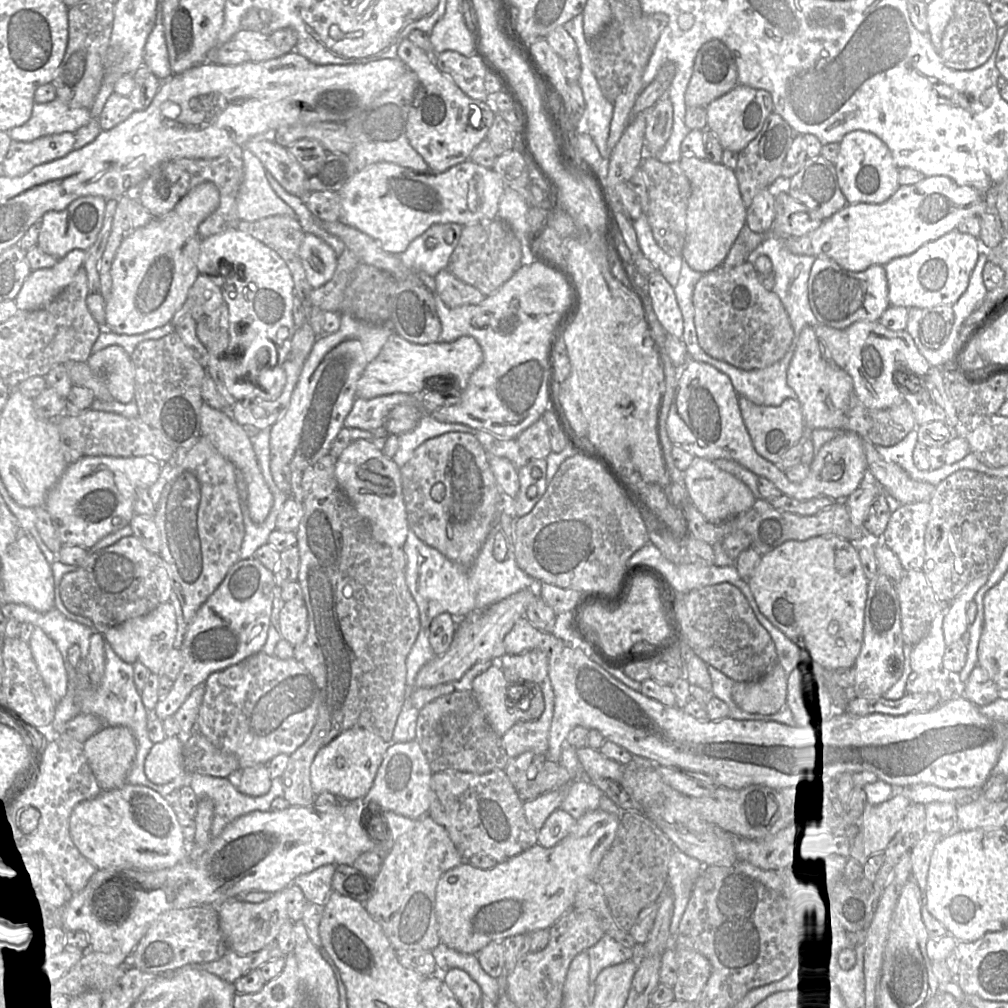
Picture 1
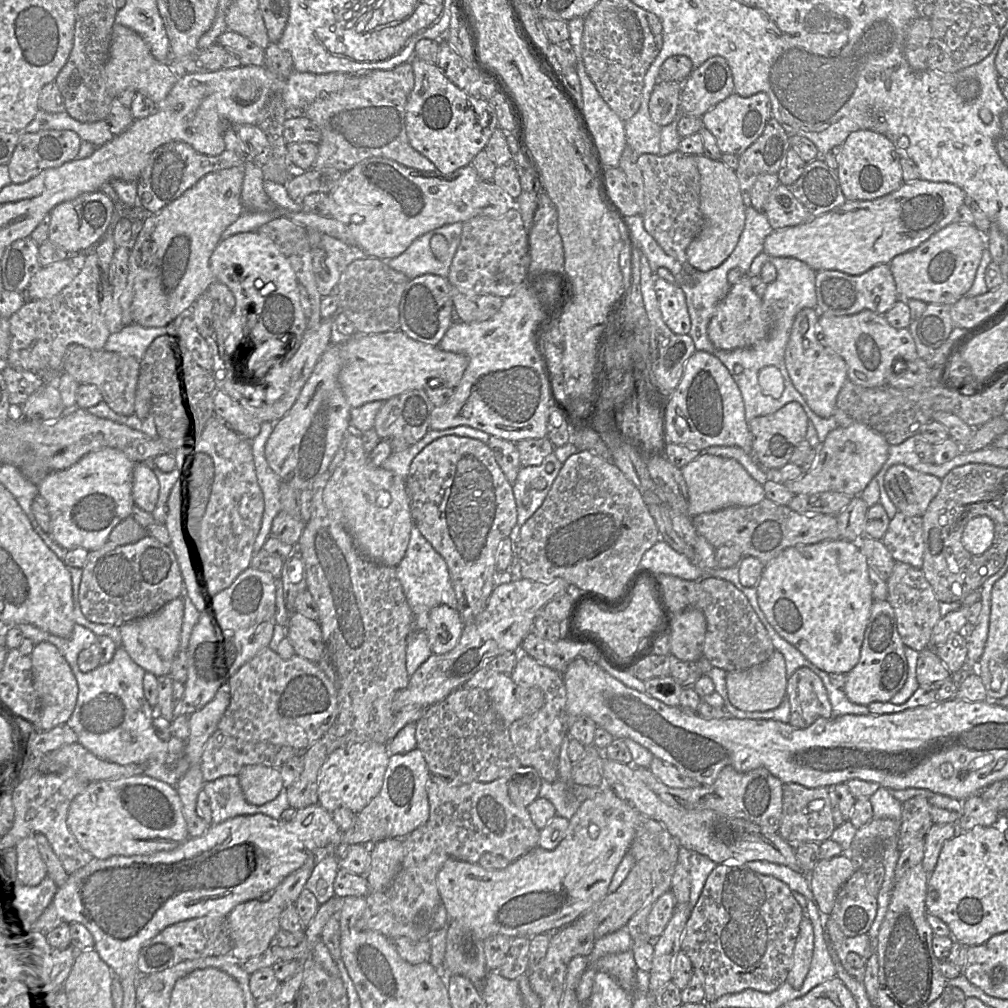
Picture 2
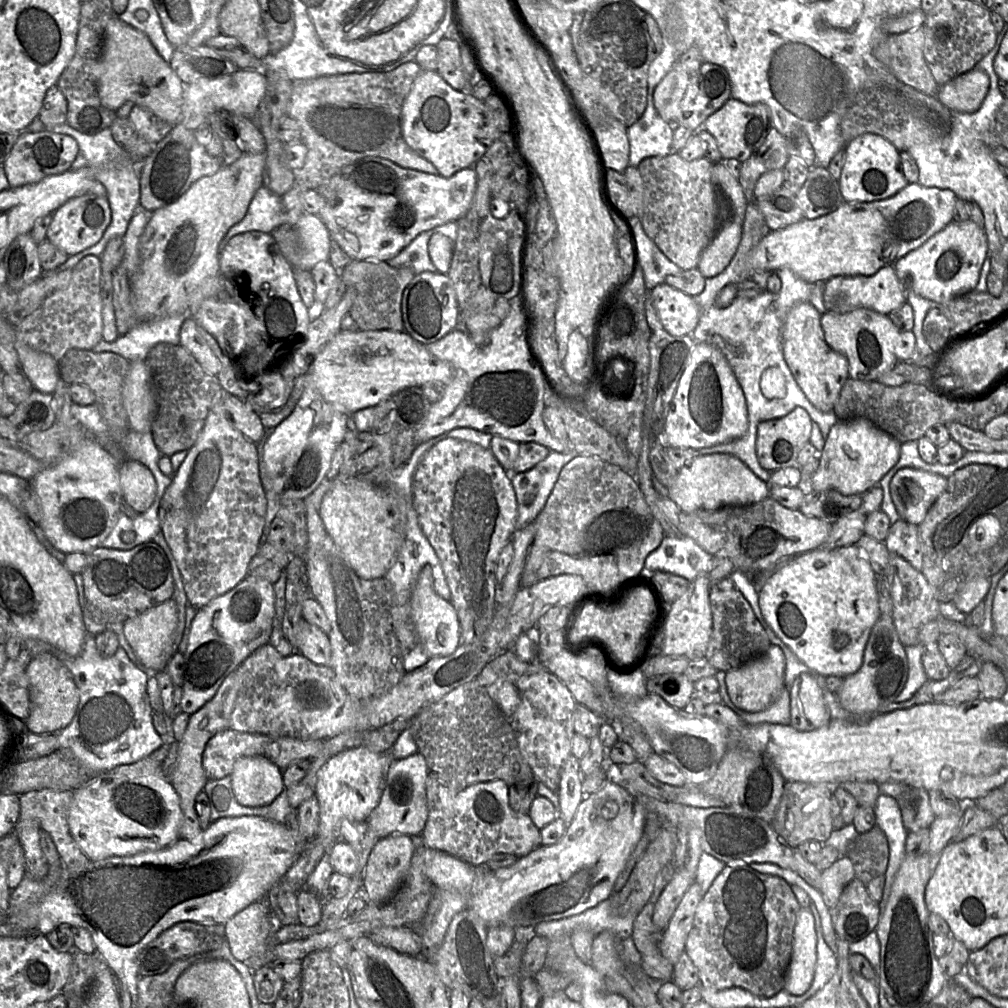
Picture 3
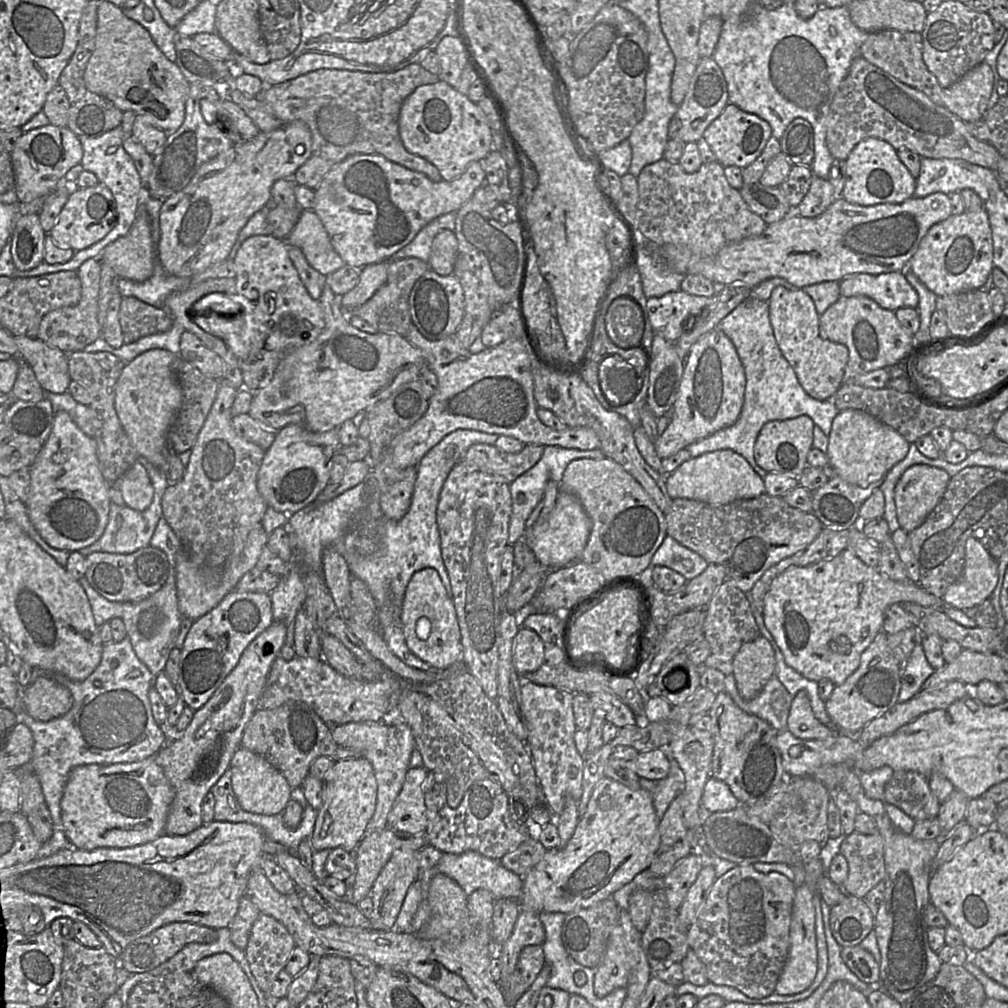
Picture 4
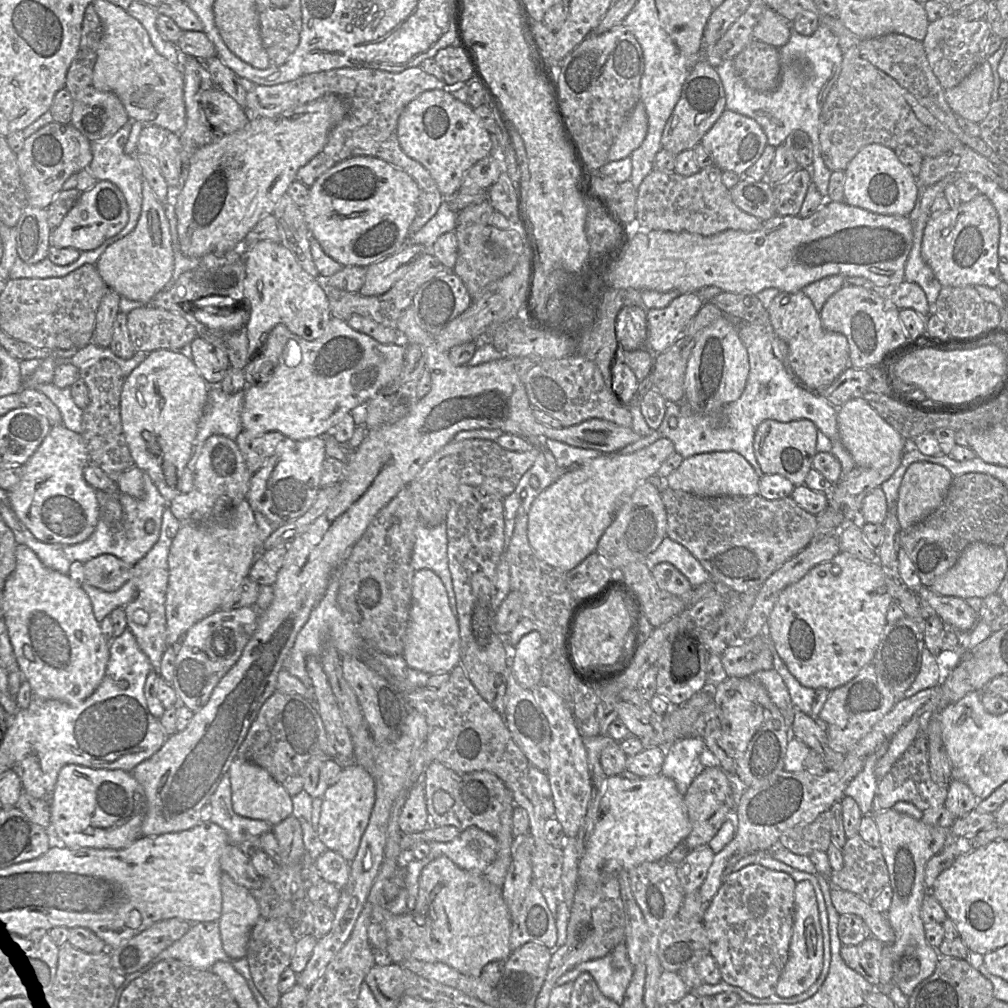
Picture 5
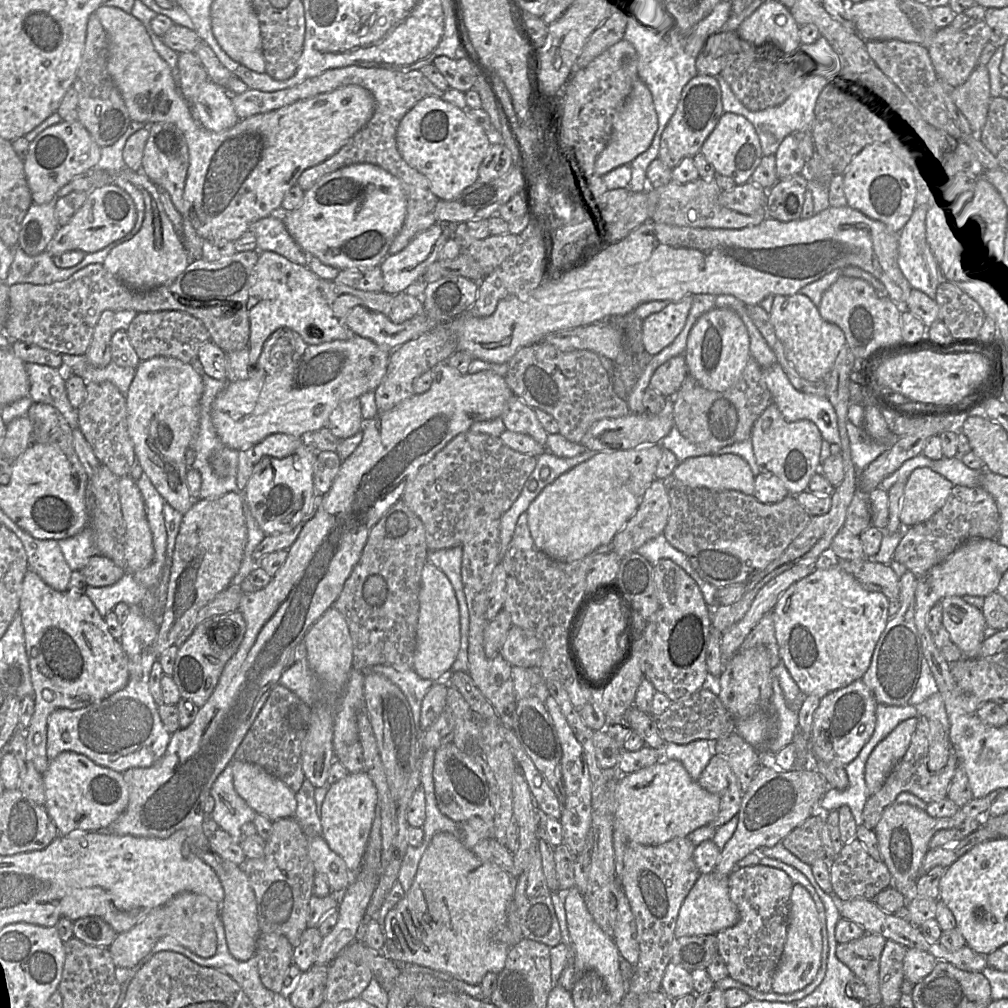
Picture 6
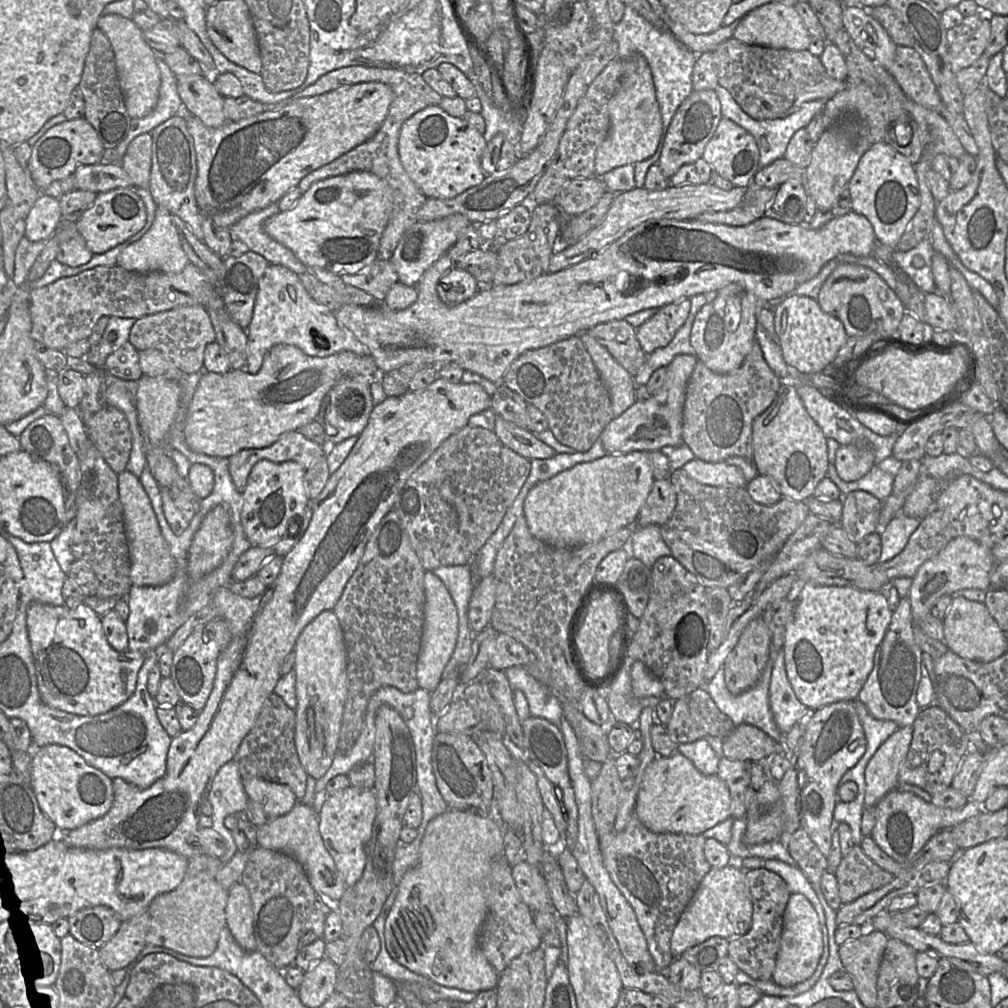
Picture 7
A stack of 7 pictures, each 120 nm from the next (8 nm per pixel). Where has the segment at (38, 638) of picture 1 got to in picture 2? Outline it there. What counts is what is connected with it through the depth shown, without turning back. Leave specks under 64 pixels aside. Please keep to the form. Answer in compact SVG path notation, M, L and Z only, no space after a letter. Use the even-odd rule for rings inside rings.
M40 642L35 645L31 654L32 673L34 687L40 699L40 716L36 723L33 723L38 731L48 731L57 726L67 724L75 709L78 696L78 684L71 667L67 663L58 648L50 642Z

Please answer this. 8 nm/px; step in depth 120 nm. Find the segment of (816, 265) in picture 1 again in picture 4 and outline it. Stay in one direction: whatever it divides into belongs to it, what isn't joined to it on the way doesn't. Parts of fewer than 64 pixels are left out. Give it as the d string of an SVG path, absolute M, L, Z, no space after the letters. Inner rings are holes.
M887 272L878 275L851 274L839 281L840 296L866 296L881 308L896 311L899 308L917 308L919 296L906 280L903 272Z

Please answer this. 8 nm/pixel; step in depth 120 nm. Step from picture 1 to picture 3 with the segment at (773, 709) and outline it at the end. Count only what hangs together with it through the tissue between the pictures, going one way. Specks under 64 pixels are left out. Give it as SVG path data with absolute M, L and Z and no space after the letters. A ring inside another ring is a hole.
M771 644L762 655L750 659L740 667L726 672L727 692L733 704L746 712L766 709L777 697L784 685L786 658L782 650Z

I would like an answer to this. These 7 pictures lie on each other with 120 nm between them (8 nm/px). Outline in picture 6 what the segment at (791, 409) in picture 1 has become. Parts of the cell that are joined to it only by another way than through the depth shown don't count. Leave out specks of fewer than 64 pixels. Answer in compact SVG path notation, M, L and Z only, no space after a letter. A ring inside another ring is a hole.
M773 402L753 425L751 442L756 463L761 473L772 473L782 480L790 495L808 490L812 476L820 470L822 435L810 420L788 422Z

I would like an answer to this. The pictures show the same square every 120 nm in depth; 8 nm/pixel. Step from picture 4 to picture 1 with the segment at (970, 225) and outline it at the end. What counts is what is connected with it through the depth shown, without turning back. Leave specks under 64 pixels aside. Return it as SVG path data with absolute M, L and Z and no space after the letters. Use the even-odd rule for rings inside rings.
M954 229L922 245L910 255L892 259L884 265L889 304L921 309L953 305L967 289L971 273L982 250L978 237Z

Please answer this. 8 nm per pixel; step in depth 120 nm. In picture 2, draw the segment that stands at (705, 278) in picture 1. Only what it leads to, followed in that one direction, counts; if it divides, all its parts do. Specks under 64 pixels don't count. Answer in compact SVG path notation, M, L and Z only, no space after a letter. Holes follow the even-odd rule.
M743 274L741 279L730 286L725 297L716 305L714 313L707 327L707 335L715 348L725 351L748 348L764 339L772 328L772 317L769 308L763 302L762 297L752 289L750 276Z

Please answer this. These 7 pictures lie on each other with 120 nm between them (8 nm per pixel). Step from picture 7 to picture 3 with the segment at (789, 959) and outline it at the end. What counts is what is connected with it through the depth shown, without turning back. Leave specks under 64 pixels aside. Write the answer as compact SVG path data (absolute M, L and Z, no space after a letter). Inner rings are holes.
M800 908L794 928L793 948L785 990L799 996L812 985L817 962L817 935L812 912Z

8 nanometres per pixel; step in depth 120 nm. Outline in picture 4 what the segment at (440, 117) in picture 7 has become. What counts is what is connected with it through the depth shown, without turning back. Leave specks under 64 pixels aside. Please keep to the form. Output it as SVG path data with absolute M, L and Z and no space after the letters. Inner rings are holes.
M441 79L417 87L404 100L399 114L399 135L405 149L434 165L445 181L459 177L471 163L482 162L493 149L493 131L478 105Z

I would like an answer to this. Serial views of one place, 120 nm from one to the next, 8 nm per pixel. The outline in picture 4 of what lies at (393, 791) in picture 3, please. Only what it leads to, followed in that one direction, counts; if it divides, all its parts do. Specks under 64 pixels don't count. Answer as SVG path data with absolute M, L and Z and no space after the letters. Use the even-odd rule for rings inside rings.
M410 767L406 773L402 789L388 816L388 827L410 834L425 834L427 829L427 807L423 783L428 770Z

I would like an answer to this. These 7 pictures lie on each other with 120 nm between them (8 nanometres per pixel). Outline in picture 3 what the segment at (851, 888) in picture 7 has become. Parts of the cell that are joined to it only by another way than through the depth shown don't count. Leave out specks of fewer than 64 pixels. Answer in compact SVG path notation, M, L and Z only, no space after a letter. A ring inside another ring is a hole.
M874 826L853 839L846 854L851 860L855 878L867 885L872 879L885 875L889 861L889 846L885 833Z

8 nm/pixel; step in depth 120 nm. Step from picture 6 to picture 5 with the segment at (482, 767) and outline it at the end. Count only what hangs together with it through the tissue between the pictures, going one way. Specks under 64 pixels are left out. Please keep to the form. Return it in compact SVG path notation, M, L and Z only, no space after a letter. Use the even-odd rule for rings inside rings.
M432 761L425 770L424 790L428 805L426 809L432 825L454 826L460 832L476 826L494 836L500 827L501 814L507 803L514 803L509 790L495 774L488 771L459 774L438 761ZM438 790L446 791L454 800L453 806L444 814L437 813L433 807L434 793Z

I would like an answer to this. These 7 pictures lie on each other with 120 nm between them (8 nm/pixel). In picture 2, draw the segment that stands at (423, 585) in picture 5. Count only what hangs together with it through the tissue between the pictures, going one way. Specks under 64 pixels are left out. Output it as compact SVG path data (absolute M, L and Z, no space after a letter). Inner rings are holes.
M444 604L434 607L425 628L432 653L442 655L452 650L459 641L463 626L455 609Z

